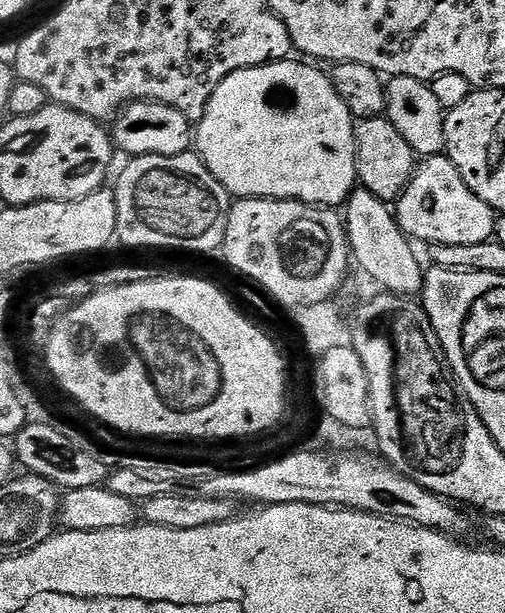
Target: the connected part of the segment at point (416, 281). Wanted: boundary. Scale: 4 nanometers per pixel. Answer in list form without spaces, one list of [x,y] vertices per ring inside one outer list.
[[[360,187],[354,189],[343,209],[345,232],[349,234],[349,247],[352,260],[374,281],[375,284],[387,293],[398,293],[400,297],[416,298],[425,284],[425,273],[421,269],[421,261],[417,258],[414,242],[405,236],[399,227],[394,210],[386,202],[381,201],[371,191]]]

